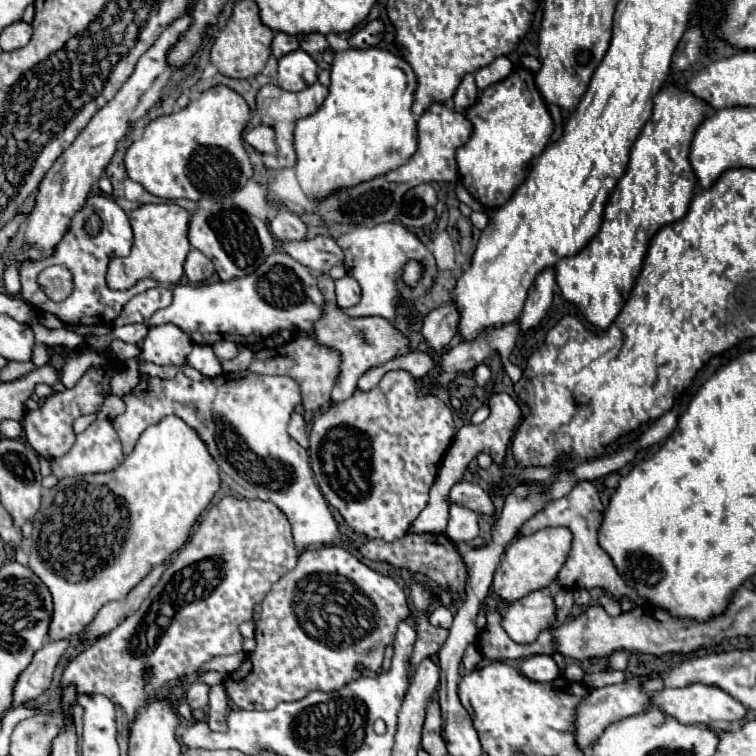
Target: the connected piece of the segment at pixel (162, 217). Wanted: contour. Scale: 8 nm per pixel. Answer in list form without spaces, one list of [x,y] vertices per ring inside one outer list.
[[[172,202],[160,204],[144,204],[130,214],[130,224],[134,230],[132,252],[126,258],[112,258],[108,266],[106,282],[112,290],[126,290],[134,286],[142,278],[154,278],[160,284],[174,286],[184,276],[184,262],[190,252],[188,240],[188,224],[190,212]]]

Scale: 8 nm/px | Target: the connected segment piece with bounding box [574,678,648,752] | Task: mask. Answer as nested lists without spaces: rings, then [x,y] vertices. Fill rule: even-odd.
[[[630,678],[622,684],[614,684],[614,686],[604,686],[604,688],[596,688],[590,690],[588,696],[576,706],[576,716],[574,716],[574,738],[576,738],[576,746],[584,752],[588,752],[588,746],[592,742],[596,742],[596,738],[604,732],[606,726],[610,726],[612,722],[626,718],[626,716],[634,716],[648,710],[648,694],[642,692],[642,688],[638,686],[638,678]]]

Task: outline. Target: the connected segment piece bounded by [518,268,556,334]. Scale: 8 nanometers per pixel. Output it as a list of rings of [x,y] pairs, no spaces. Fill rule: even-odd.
[[[552,268],[544,270],[536,276],[536,280],[534,280],[530,292],[528,292],[522,316],[518,320],[520,334],[528,332],[530,328],[536,328],[544,320],[548,308],[552,306],[554,284],[556,284],[556,280],[554,280],[554,270]]]

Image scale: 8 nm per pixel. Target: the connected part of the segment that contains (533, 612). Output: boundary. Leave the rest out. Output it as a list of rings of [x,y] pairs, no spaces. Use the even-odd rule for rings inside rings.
[[[536,590],[508,606],[502,628],[518,644],[530,644],[554,620],[554,600],[548,592]]]

